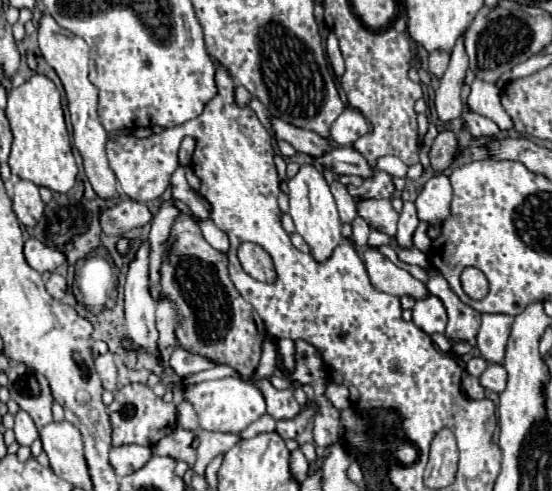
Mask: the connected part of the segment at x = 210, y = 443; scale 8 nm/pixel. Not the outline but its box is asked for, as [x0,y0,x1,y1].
[192,431,238,475]

